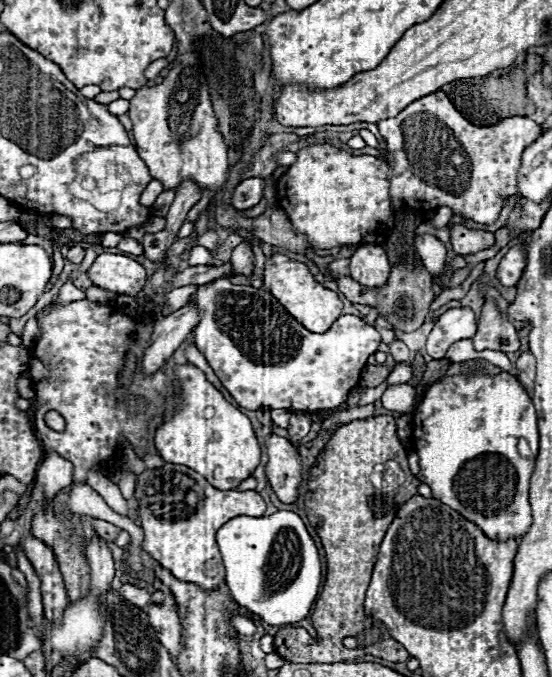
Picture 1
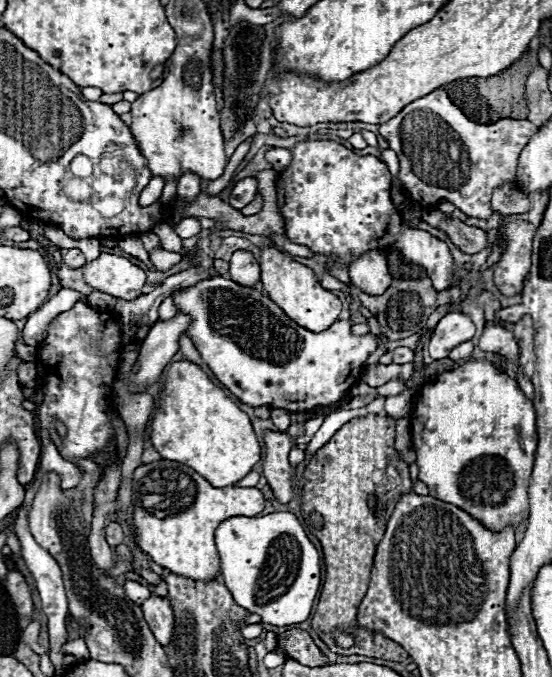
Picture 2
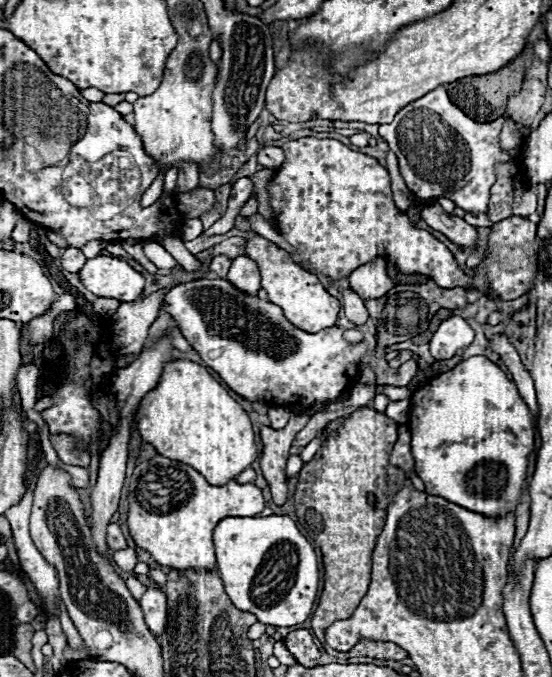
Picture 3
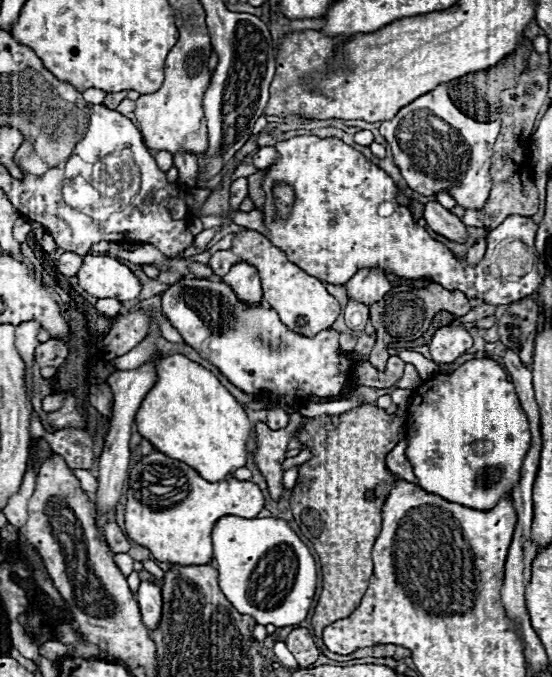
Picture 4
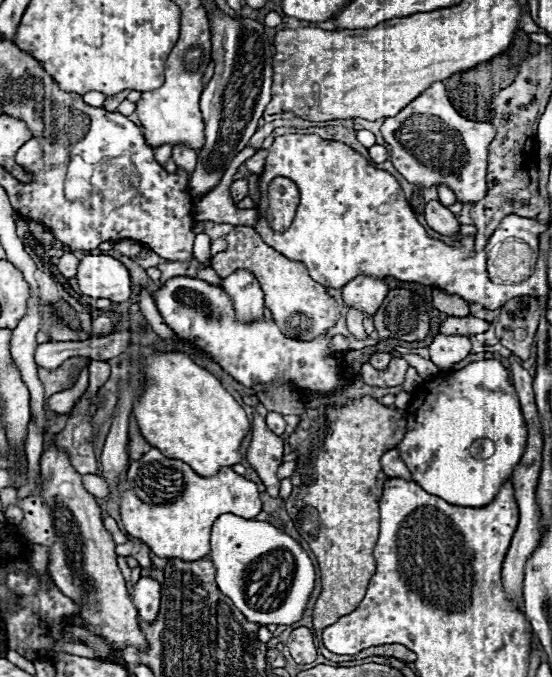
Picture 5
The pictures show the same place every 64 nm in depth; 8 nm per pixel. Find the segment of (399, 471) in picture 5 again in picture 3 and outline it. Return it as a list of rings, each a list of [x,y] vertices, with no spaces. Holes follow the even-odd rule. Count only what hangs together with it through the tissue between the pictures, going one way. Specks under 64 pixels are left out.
[[[402,424],[400,430],[398,430],[398,440],[396,440],[394,450],[392,450],[392,454],[390,454],[390,462],[392,462],[392,466],[404,470],[404,474],[412,480],[412,484],[414,484],[420,492],[424,490],[424,482],[422,482],[418,476],[414,476],[414,458],[412,458],[412,454],[410,454],[410,432],[408,432],[408,428],[406,428],[404,424]]]

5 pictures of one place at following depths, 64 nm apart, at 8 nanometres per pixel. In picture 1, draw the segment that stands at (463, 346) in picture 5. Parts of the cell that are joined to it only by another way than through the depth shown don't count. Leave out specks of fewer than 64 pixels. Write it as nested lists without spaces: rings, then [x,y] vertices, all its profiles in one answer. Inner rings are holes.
[[[452,308],[446,310],[434,324],[434,330],[428,336],[426,352],[440,360],[446,356],[446,350],[460,340],[472,338],[476,334],[476,320],[470,308]]]

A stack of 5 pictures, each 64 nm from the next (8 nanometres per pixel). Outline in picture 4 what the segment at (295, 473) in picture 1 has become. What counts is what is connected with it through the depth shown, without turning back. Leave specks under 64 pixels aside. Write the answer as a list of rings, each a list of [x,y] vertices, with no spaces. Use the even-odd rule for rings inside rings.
[[[299,412],[290,415],[288,426],[282,430],[270,430],[264,422],[256,424],[256,450],[254,462],[262,472],[268,492],[272,500],[280,500],[282,496],[282,462],[286,460],[286,446],[294,433],[300,429],[302,416]]]

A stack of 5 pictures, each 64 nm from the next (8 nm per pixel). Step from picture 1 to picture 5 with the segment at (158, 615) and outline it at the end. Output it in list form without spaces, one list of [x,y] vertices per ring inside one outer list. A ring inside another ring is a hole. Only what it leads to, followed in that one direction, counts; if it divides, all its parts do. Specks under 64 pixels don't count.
[[[140,578],[134,584],[134,594],[132,594],[134,606],[140,614],[142,620],[152,622],[158,614],[160,608],[160,584],[154,578]]]

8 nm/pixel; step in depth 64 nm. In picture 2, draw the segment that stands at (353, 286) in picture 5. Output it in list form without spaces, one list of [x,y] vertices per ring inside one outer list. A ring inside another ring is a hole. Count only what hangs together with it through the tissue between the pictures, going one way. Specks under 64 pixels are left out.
[[[368,252],[350,266],[350,282],[364,294],[380,296],[392,284],[384,252]]]

